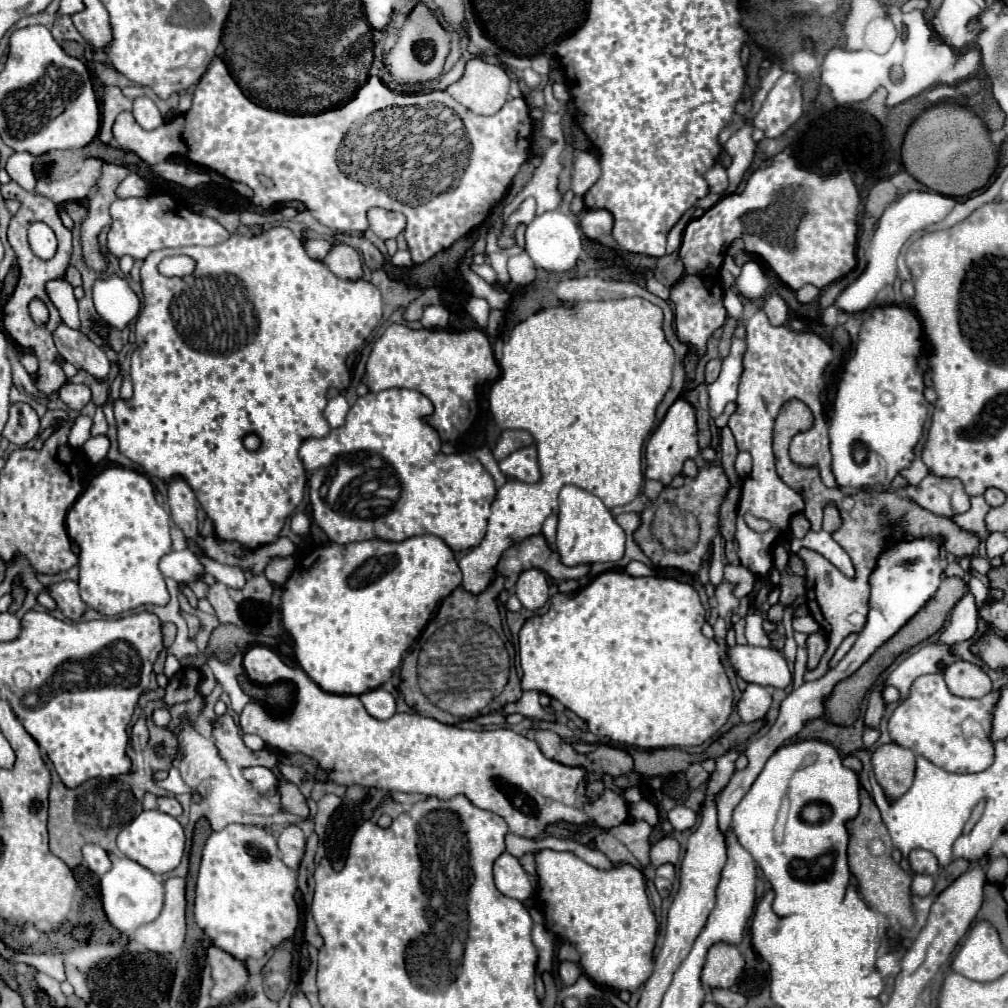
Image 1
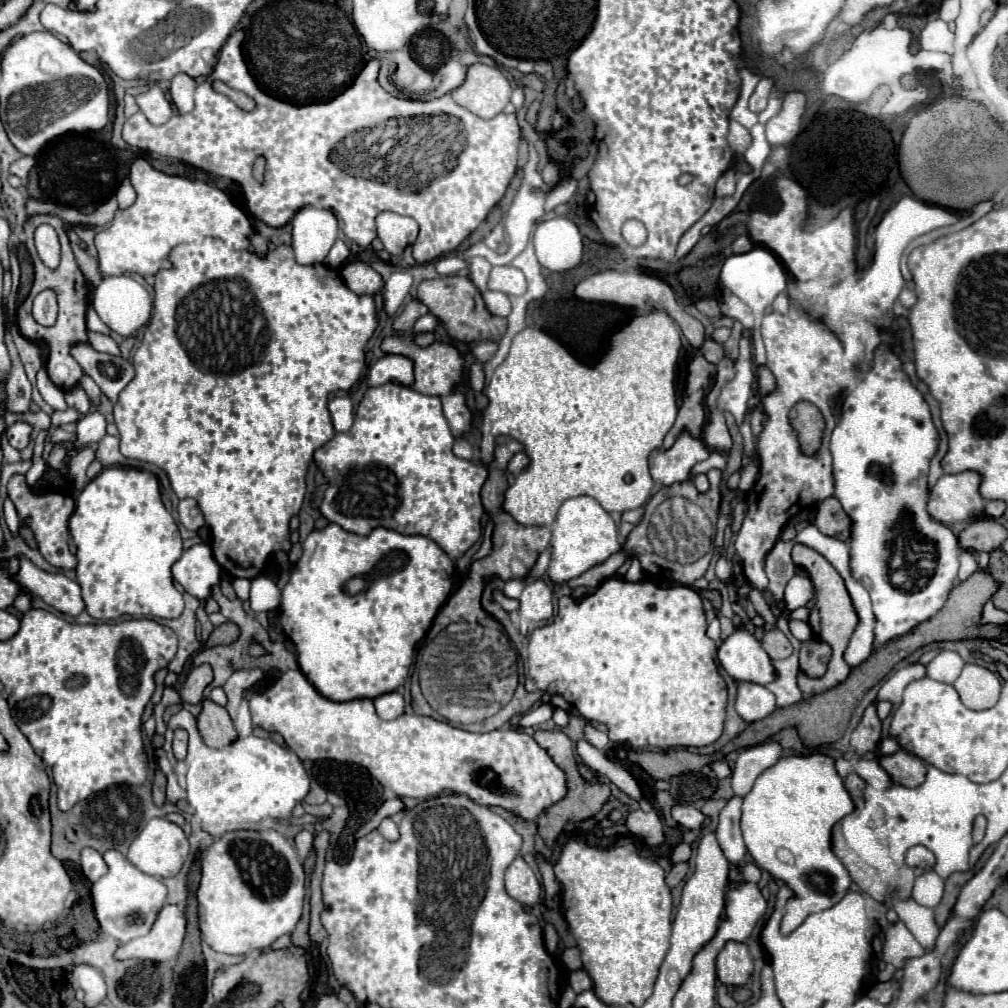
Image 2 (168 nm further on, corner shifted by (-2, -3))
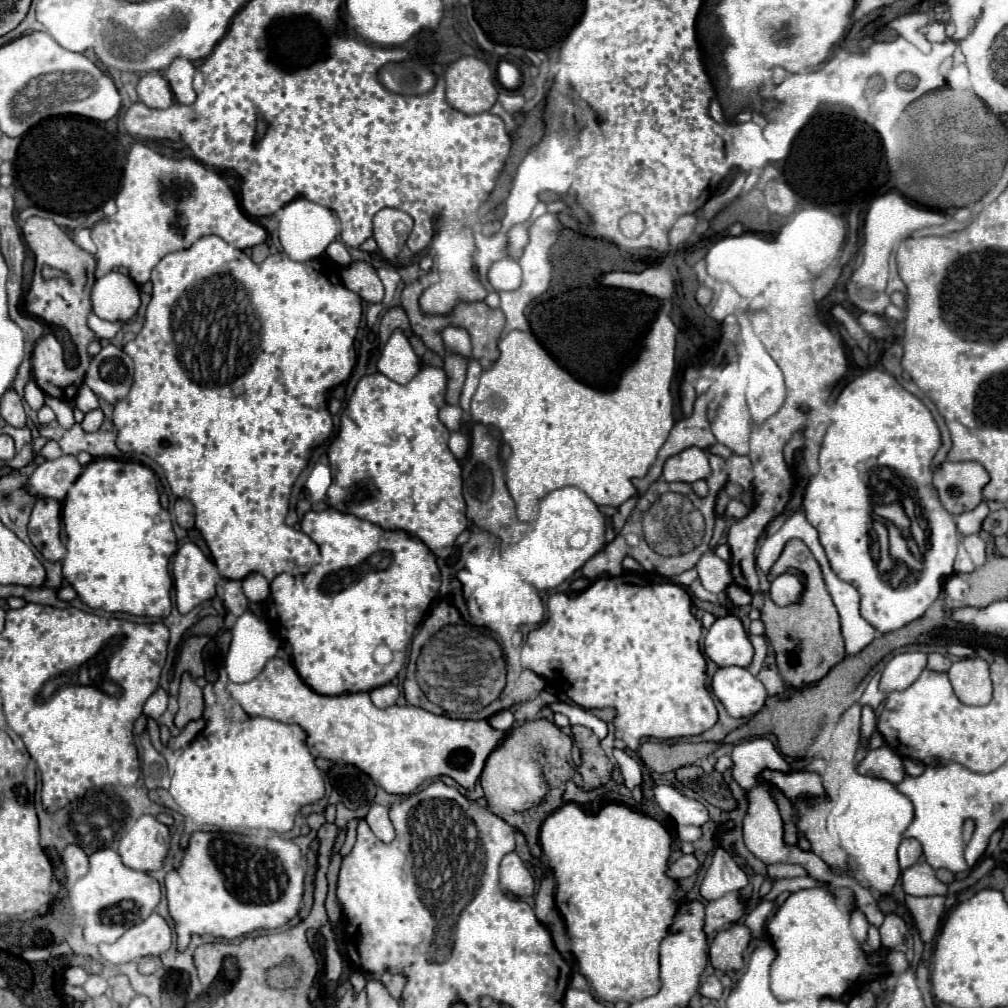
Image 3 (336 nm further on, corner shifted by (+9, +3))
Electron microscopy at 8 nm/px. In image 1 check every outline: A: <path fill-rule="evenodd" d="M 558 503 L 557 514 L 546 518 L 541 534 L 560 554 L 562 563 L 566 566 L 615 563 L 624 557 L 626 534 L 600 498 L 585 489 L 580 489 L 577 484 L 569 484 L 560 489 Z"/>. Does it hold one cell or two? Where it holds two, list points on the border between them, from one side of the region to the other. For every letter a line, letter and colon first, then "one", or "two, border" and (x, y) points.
A: two, border (557, 514), (556, 530), (554, 546)

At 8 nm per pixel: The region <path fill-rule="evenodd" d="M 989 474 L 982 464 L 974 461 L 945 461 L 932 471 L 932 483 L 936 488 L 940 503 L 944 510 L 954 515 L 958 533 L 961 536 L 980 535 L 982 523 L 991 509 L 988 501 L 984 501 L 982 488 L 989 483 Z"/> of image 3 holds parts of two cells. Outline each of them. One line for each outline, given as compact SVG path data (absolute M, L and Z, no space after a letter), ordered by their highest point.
M945 461L932 471L940 503L952 515L973 510L983 502L982 488L989 480L987 470L974 461Z
M983 501L976 508L973 508L973 510L954 515L958 533L961 536L969 536L972 534L980 535L982 532L982 523L990 511L989 502Z

